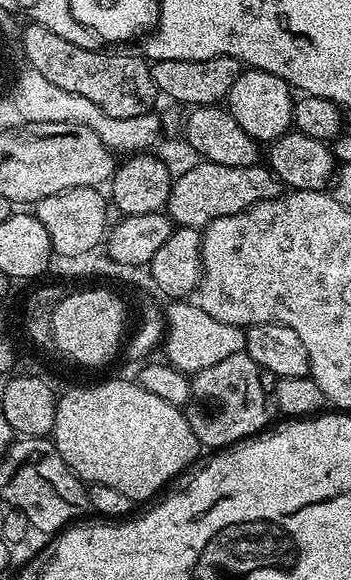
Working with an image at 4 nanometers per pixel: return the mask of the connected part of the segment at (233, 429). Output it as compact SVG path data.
M245 351L236 355L228 355L228 359L220 359L220 363L212 363L212 367L190 377L190 403L185 406L184 412L199 446L229 447L267 428L266 420L270 417L270 409L272 413L272 393L265 379L267 380L264 370Z

